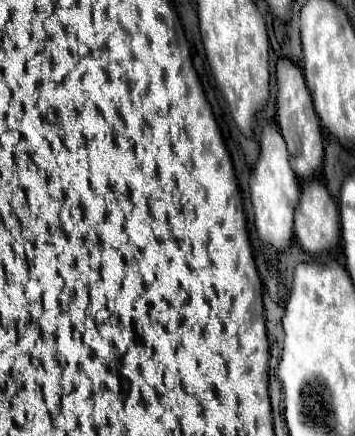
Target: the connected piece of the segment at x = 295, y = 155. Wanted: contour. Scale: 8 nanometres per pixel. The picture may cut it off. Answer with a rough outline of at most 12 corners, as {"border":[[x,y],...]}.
{"border":[[276,63],[276,121],[300,179],[324,159],[302,69]]}

